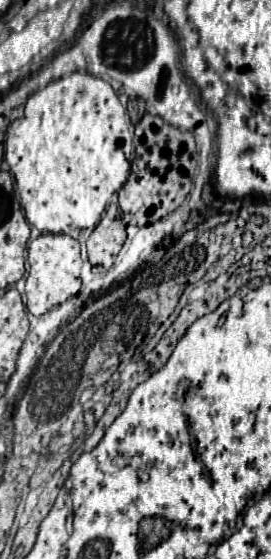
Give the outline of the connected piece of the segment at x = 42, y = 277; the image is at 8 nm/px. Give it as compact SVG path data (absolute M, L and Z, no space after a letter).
M43 233L29 243L29 275L27 275L27 311L35 317L41 317L49 309L59 303L71 299L79 293L81 287L81 257L79 257L79 241L69 235L53 235Z

